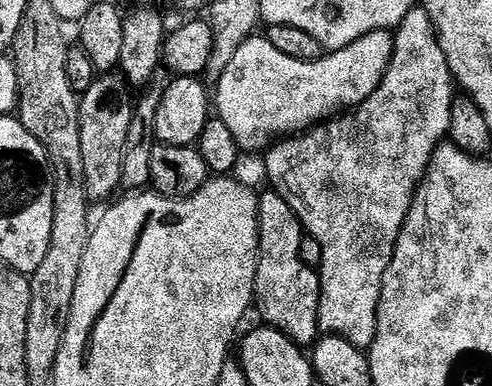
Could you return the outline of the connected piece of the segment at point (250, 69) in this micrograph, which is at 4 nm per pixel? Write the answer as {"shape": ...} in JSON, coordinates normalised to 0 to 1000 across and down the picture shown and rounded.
{"shape":[[[791,80],[748,88],[632,166],[569,140],[547,98],[524,101],[496,106],[439,207],[441,308],[463,326],[496,394],[539,391],[555,363],[620,345],[697,282],[732,275],[776,220],[801,137],[801,93]]]}

